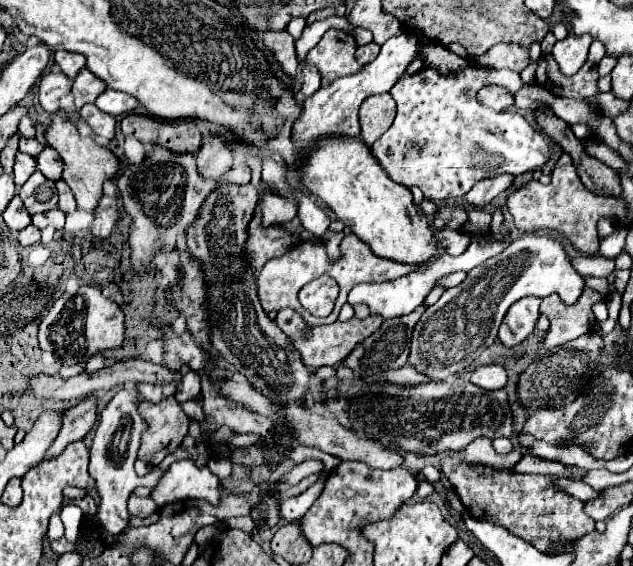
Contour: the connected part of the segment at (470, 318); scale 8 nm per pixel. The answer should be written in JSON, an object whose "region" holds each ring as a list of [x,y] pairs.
{"region":[[[527,234],[523,238],[517,238],[505,252],[501,252],[501,256],[493,256],[493,260],[487,260],[485,264],[473,268],[463,284],[449,288],[433,306],[425,310],[425,314],[415,324],[407,364],[431,380],[447,380],[467,368],[485,348],[493,344],[493,340],[497,338],[497,328],[511,304],[525,296],[543,298],[553,292],[557,292],[561,300],[565,300],[565,304],[573,304],[573,300],[577,300],[577,296],[581,294],[581,288],[583,278],[571,266],[571,258],[565,254],[559,240],[545,234]]]}

